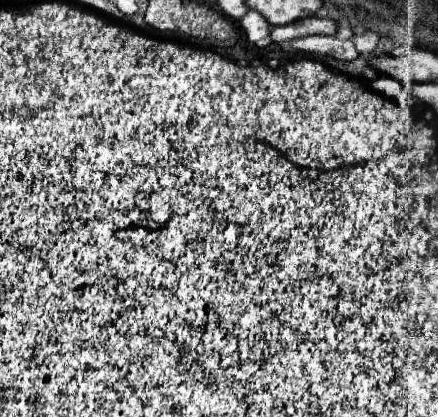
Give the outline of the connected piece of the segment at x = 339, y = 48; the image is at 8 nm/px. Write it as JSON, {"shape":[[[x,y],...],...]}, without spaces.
{"shape":[[[305,36],[293,40],[293,48],[299,52],[333,56],[339,60],[353,60],[359,56],[353,40],[341,40],[337,36]]]}

